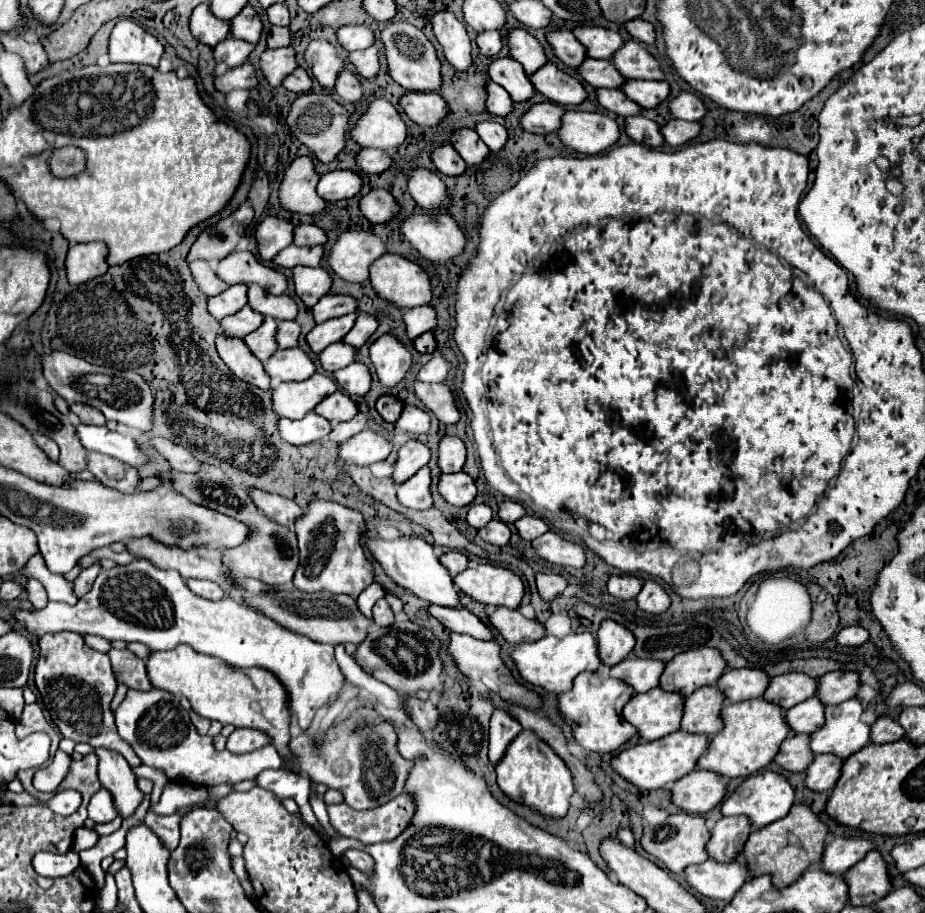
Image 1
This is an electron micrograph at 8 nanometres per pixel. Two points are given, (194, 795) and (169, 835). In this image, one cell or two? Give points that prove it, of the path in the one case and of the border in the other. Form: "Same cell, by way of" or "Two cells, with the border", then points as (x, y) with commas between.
Two cells, with the border (151, 809), (158, 815), (172, 815), (172, 813), (176, 813), (182, 807), (203, 804)

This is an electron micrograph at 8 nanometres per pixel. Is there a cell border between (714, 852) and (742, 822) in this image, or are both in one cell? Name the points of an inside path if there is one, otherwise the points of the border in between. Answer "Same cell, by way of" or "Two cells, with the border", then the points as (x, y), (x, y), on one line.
Same cell, by way of (735, 829)

